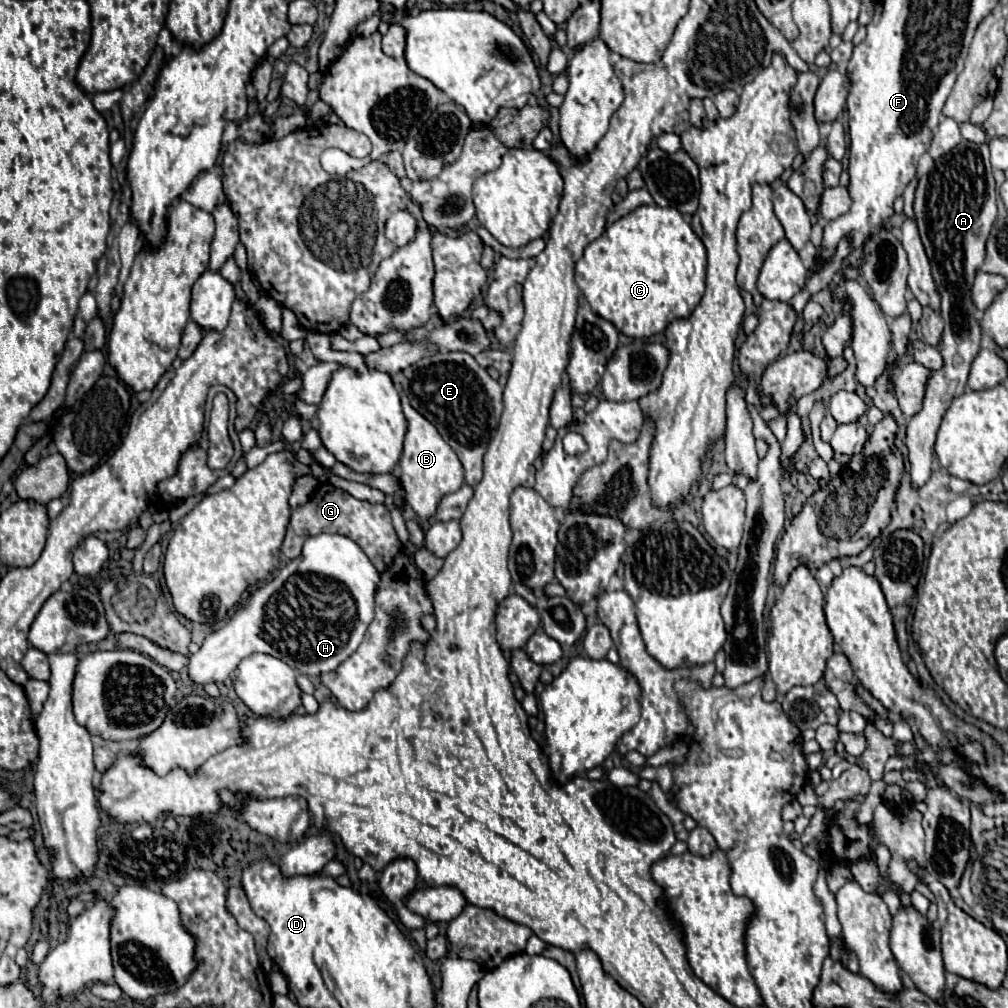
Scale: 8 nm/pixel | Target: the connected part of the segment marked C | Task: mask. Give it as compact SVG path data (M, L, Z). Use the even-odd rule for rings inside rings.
M640 206L628 216L606 226L604 234L590 242L584 256L576 262L576 284L590 302L592 310L612 322L630 338L650 338L666 330L674 318L688 318L698 306L706 278L706 248L690 224L674 208Z

